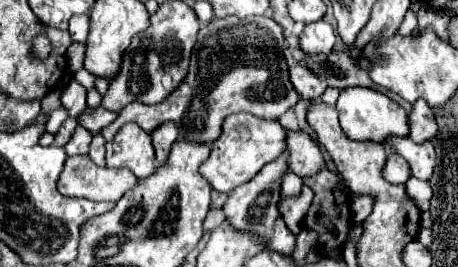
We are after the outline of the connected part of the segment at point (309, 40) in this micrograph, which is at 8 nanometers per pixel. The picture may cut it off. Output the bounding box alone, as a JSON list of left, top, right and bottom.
[300,19,336,55]

